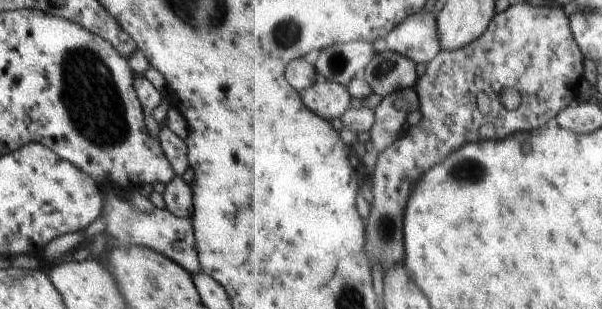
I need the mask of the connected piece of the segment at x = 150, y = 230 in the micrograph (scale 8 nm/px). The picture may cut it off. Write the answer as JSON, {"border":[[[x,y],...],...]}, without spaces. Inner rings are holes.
{"border":[[[103,187],[102,220],[106,224],[106,235],[114,236],[127,245],[143,246],[173,260],[191,275],[201,272],[196,252],[196,240],[191,218],[174,216],[168,209],[156,208],[154,212],[144,213],[135,208],[128,200],[120,200],[117,191],[108,191]]]}

